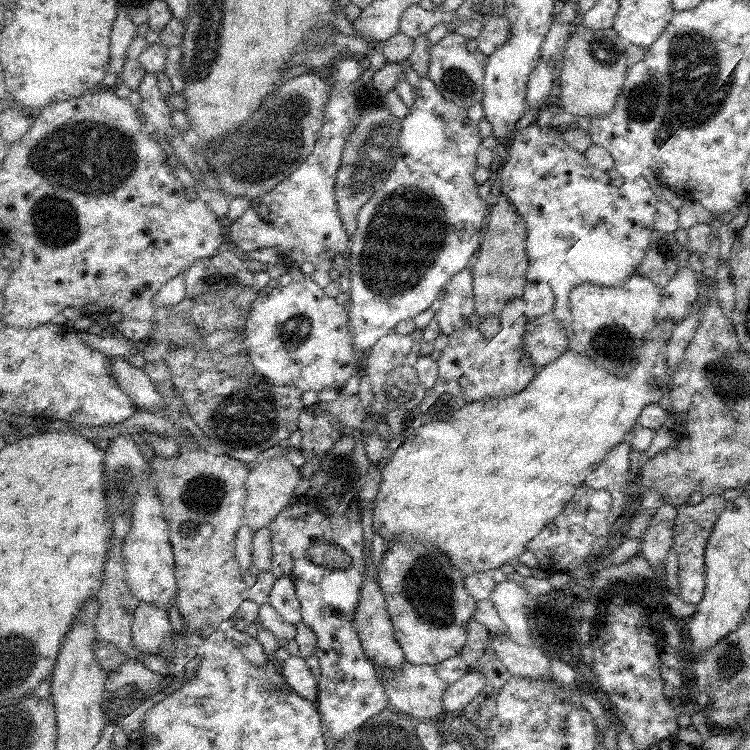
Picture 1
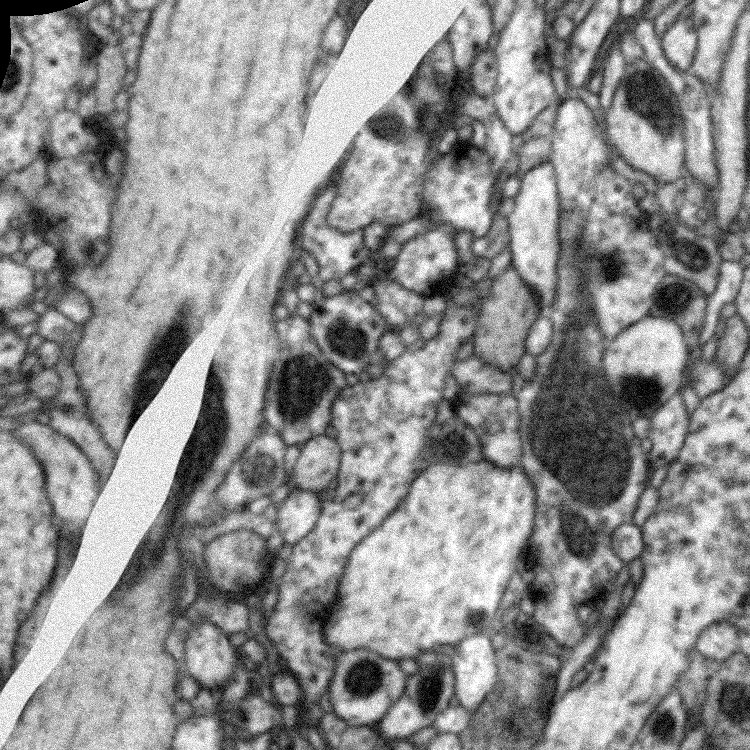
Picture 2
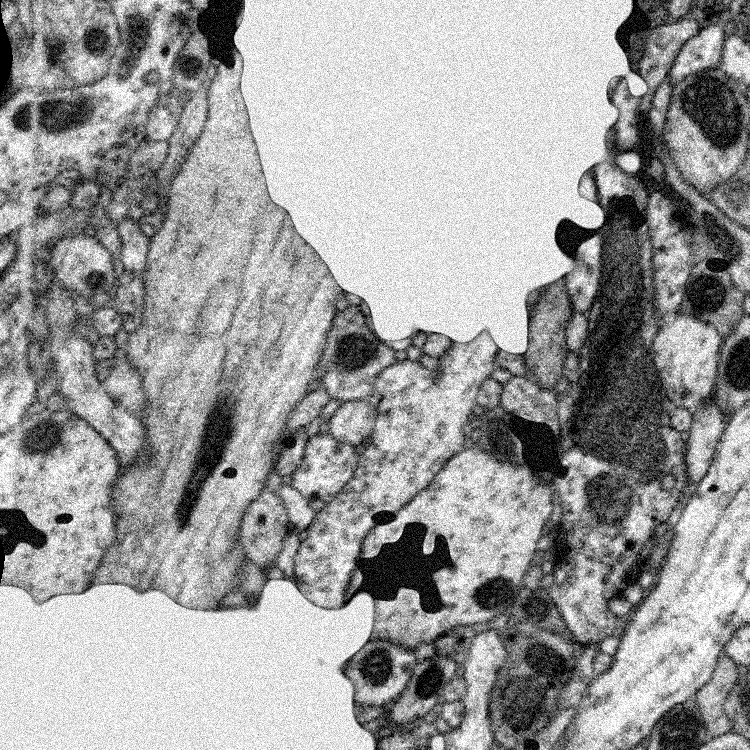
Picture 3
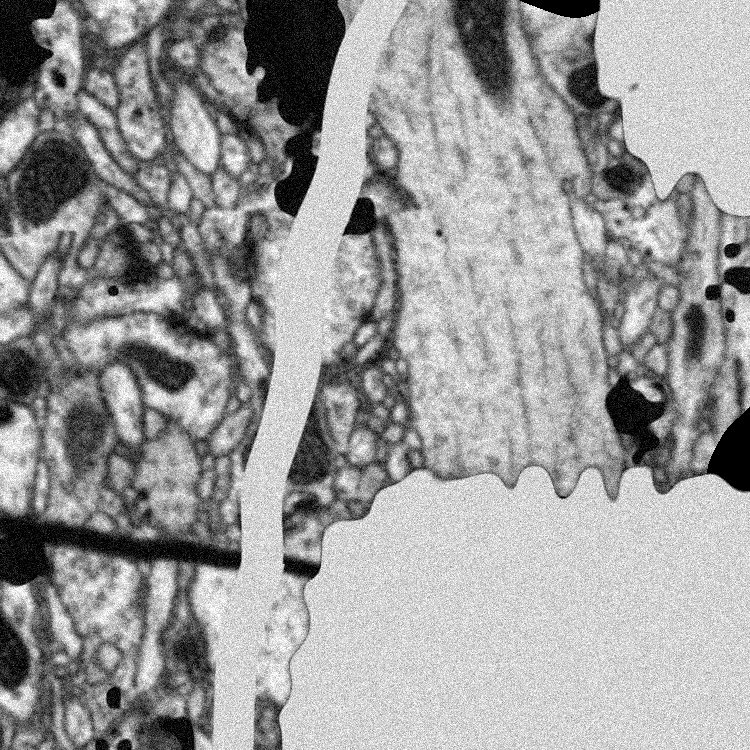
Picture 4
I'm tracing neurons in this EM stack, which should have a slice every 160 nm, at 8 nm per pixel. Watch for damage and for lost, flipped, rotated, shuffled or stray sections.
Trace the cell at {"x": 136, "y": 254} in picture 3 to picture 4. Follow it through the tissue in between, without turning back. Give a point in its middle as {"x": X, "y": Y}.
{"x": 639, "y": 303}

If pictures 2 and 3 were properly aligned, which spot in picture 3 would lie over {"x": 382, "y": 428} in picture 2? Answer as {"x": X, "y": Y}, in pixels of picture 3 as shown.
{"x": 418, "y": 404}

